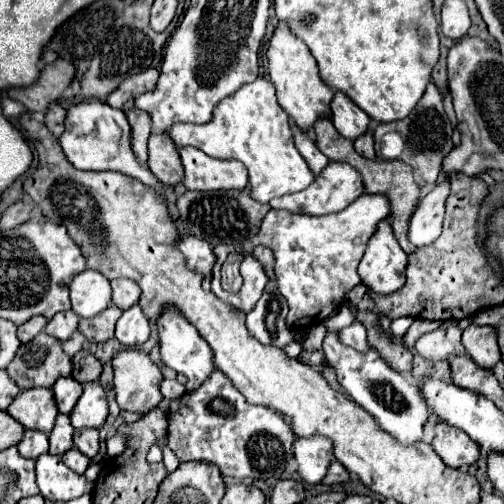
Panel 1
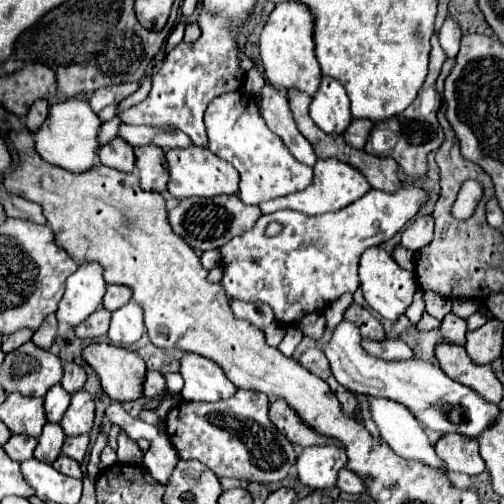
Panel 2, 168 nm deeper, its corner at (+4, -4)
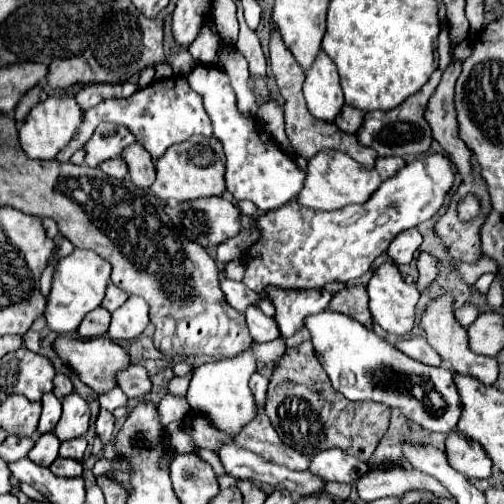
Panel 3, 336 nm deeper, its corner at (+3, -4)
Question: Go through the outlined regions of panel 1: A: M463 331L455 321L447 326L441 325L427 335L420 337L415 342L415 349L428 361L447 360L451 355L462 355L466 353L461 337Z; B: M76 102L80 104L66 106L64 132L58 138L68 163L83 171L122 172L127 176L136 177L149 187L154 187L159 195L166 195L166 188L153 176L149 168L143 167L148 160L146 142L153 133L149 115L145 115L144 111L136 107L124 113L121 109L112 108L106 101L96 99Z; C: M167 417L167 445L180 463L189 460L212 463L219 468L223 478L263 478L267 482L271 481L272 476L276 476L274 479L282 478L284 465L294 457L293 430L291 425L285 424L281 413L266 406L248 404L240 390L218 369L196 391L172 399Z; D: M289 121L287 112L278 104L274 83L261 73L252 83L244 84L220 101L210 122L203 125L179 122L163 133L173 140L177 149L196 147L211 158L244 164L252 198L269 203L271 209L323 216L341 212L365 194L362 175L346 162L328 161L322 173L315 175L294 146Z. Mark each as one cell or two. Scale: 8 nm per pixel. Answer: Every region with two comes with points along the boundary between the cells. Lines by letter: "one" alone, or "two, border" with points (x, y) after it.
A: one
B: two, border (125, 112), (127, 124), (130, 128), (131, 150), (142, 167)
C: one
D: two, border (315, 175), (313, 180), (302, 190), (274, 197), (269, 203)

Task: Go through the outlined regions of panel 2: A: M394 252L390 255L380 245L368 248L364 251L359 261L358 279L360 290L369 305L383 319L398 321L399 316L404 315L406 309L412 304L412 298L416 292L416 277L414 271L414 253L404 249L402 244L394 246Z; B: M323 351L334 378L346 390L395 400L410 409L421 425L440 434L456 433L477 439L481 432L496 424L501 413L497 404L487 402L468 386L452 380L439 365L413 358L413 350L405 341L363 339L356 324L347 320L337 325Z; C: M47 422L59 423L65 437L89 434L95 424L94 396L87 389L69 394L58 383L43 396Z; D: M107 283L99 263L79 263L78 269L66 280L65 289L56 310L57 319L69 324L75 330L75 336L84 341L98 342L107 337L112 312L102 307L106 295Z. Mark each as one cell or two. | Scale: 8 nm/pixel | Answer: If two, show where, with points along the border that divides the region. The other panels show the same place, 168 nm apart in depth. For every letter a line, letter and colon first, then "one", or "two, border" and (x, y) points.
A: two, border (391, 254), (402, 267), (412, 272)
B: two, border (362, 338), (360, 344), (369, 355), (386, 360), (412, 357)
C: two, border (71, 394), (69, 404), (59, 422)
D: two, border (101, 307), (87, 317), (73, 327)

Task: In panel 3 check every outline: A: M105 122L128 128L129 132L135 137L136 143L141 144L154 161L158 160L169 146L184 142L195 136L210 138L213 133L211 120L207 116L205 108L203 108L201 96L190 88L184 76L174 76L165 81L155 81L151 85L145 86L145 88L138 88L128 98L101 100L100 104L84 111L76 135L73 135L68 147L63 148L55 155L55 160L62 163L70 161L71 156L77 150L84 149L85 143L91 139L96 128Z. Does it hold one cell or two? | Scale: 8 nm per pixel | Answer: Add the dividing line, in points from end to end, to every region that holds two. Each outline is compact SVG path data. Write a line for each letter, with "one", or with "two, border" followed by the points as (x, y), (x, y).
A: one

